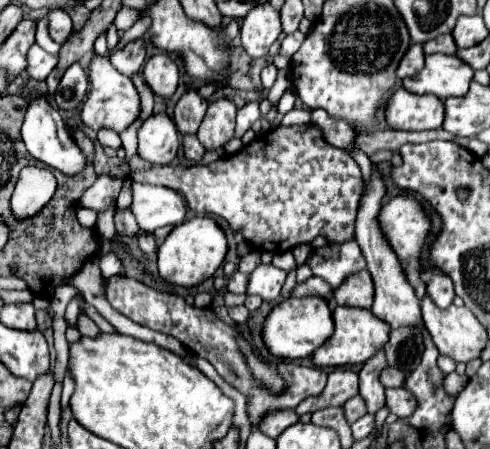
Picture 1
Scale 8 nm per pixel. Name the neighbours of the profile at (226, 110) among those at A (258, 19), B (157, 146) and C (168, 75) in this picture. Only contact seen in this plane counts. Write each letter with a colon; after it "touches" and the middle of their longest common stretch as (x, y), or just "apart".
A: apart
B: apart
C: apart

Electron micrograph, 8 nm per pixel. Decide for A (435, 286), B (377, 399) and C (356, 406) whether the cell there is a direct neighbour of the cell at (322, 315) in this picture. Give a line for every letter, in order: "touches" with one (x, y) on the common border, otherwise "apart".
A: apart
B: apart
C: apart

